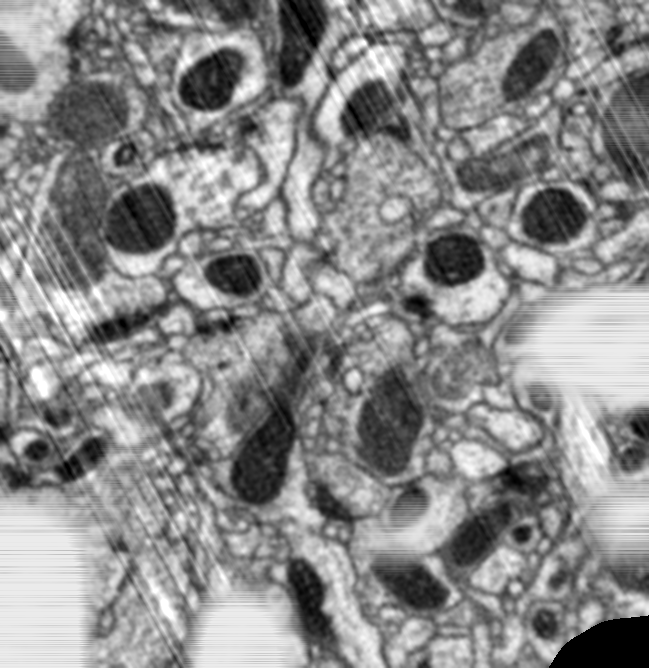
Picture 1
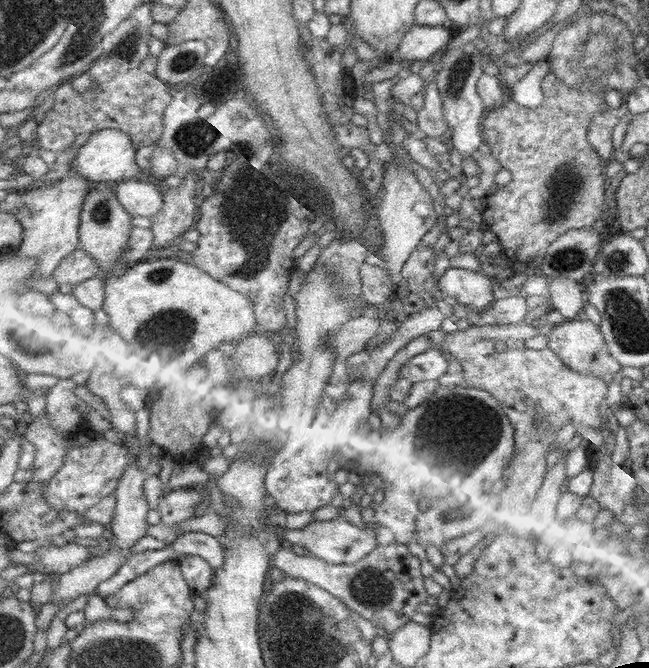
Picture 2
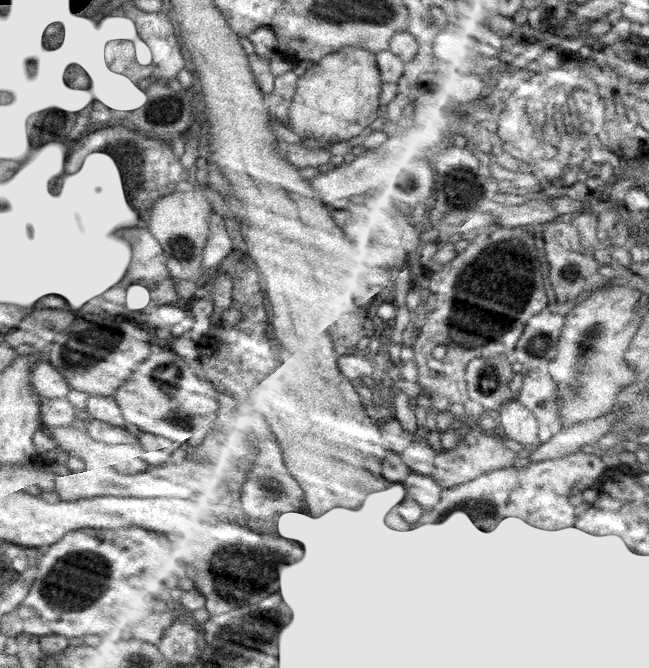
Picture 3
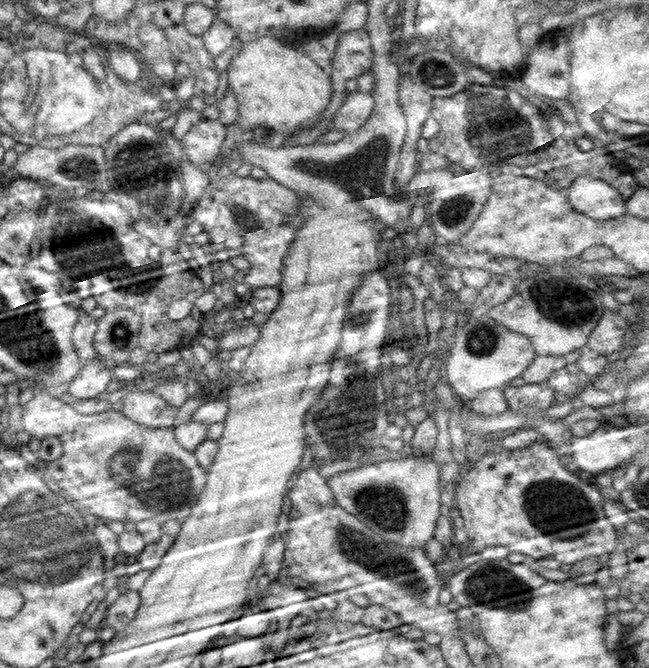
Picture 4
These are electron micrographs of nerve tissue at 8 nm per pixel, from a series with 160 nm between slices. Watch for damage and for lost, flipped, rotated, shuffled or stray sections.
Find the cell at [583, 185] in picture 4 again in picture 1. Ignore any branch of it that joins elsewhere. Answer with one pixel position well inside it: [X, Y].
[517, 430]

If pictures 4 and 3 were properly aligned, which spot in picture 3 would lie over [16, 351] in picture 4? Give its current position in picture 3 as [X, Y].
[593, 401]

